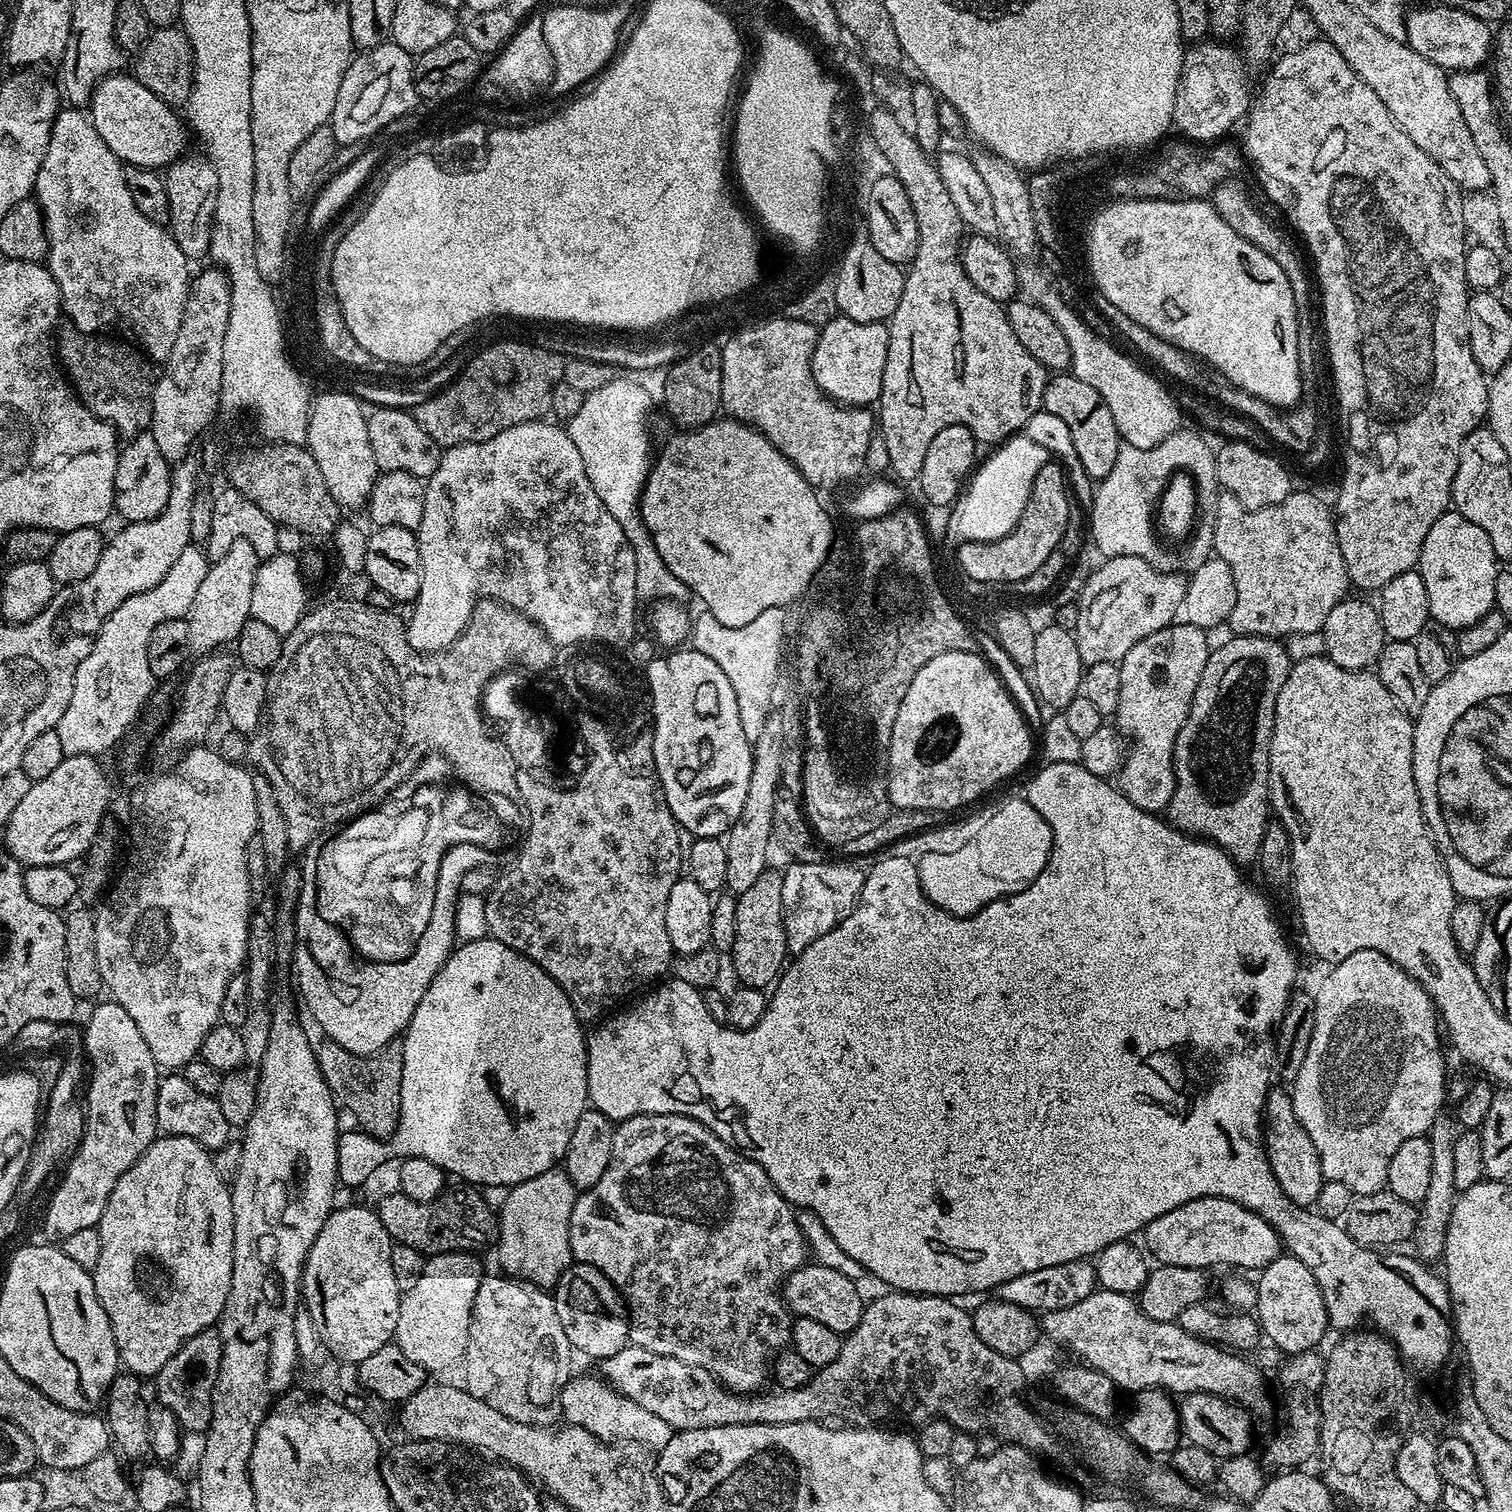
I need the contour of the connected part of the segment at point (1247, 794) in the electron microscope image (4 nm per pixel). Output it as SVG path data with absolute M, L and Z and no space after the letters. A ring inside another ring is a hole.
M1233 635L1232 640L1228 640L1225 644L1220 644L1211 649L1208 653L1208 661L1202 670L1202 678L1198 678L1198 686L1192 695L1192 701L1188 707L1186 718L1182 722L1182 726L1178 730L1178 738L1174 742L1174 750L1172 751L1172 773L1176 779L1176 789L1168 802L1166 809L1167 823L1171 824L1178 832L1183 832L1193 838L1199 838L1205 842L1214 842L1216 847L1223 848L1237 865L1244 864L1255 865L1260 855L1260 847L1262 846L1262 838L1264 832L1268 829L1270 817L1268 817L1268 808L1270 812L1270 796L1268 800L1268 784L1270 785L1270 777L1268 774L1268 743L1272 740L1272 720L1264 717L1260 712L1268 712L1268 714L1276 711L1276 693L1282 688L1282 682L1286 682L1288 670L1290 667L1290 653L1279 639L1269 638L1266 636L1238 636ZM1267 660L1272 660L1272 684L1268 681L1268 664Z

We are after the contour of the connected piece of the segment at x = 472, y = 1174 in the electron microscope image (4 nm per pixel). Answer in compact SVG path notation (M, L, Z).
M485 938L461 943L452 952L448 961L440 968L440 973L432 979L422 1002L416 1008L406 1029L404 1040L404 1057L402 1063L402 1082L400 1083L400 1124L396 1134L400 1141L408 1147L408 1152L418 1152L418 1158L426 1158L434 1162L445 1173L461 1176L472 1184L504 1184L511 1186L521 1184L524 1180L542 1174L547 1168L557 1167L563 1161L564 1152L570 1146L570 1134L574 1134L574 1126L578 1118L589 1107L588 1098L588 1045L586 1032L583 1032L575 1010L568 996L534 963L510 946L502 942Z

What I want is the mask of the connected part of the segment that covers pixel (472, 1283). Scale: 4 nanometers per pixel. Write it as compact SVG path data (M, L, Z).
M444 1252L424 1265L422 1278L400 1297L400 1313L394 1343L422 1369L440 1372L452 1363L463 1361L472 1320L472 1307L478 1294L482 1272L475 1255Z

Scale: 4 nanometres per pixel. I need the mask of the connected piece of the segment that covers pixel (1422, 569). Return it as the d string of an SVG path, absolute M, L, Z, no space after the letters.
M1459 511L1443 512L1430 526L1426 542L1422 542L1418 571L1426 582L1428 615L1448 630L1459 630L1478 622L1482 614L1493 611L1494 582L1498 571L1498 557L1486 530L1474 526Z

